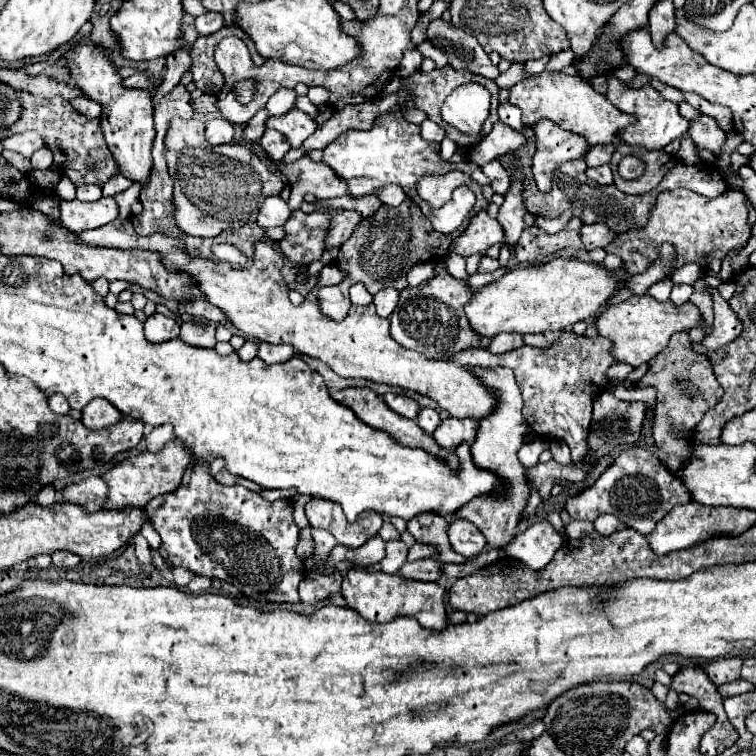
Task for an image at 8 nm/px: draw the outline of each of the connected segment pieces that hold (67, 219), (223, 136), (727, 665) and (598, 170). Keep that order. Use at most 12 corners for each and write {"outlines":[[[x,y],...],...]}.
{"outlines":[[[111,197],[61,201],[63,227],[81,233],[111,223]],[[223,117],[207,121],[211,145],[233,143],[233,125]],[[741,657],[703,663],[701,669],[721,685],[739,679]],[[609,165],[587,169],[593,181],[611,185],[613,173]]]}

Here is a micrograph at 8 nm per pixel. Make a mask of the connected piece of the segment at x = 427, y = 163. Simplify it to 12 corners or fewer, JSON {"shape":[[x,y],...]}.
{"shape":[[401,109],[371,131],[347,131],[323,149],[351,195],[401,185],[419,205],[425,173],[481,167],[441,159]]}

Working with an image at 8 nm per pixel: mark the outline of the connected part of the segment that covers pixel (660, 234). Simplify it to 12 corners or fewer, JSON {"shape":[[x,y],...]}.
{"shape":[[739,189],[659,193],[649,223],[605,247],[629,275],[675,247],[669,275],[709,269],[751,237]]}

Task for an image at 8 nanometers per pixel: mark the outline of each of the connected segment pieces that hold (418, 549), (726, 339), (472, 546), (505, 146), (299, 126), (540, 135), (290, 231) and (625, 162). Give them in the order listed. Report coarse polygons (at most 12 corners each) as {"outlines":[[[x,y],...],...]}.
{"outlines":[[[413,545],[407,561],[425,559],[435,555],[431,545]],[[705,275],[695,291],[713,299],[715,329],[701,341],[707,351],[717,351],[743,331],[743,325],[729,303],[707,285]],[[453,519],[451,547],[467,559],[487,545],[473,523]],[[503,123],[469,151],[483,165],[525,145],[523,133]],[[293,107],[269,117],[269,129],[283,133],[293,149],[315,131],[317,123]],[[547,119],[537,141],[535,183],[551,191],[555,167],[581,159],[589,143]],[[293,211],[280,250],[309,265],[323,255],[329,215]],[[633,155],[621,160],[618,172],[626,180],[644,172],[643,161]]]}

